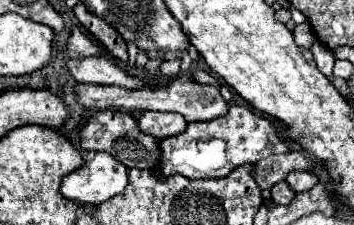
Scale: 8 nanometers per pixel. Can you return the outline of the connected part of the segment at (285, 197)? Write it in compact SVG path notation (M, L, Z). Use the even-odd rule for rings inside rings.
M285 181L277 183L277 185L271 189L271 199L273 199L273 203L289 205L289 203L293 201L293 197L295 197L295 193L291 191L291 187L289 187Z

